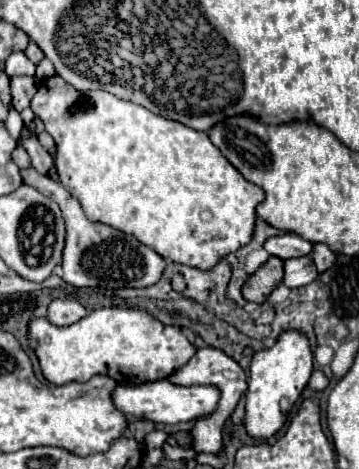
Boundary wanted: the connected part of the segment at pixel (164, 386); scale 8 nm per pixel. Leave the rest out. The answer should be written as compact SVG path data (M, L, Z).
M158 380L158 382L146 382L140 386L116 386L114 390L114 404L124 414L130 414L138 420L150 420L156 424L178 424L178 422L190 422L204 418L212 414L218 406L220 390L216 386L178 386L170 380Z

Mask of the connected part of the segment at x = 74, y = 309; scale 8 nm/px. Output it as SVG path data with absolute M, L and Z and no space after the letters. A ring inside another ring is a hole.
M52 300L50 306L48 306L48 320L54 324L54 326L70 326L78 320L82 320L84 316L88 314L88 310L76 302L76 300Z

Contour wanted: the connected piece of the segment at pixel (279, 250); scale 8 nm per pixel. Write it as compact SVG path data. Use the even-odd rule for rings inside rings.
M280 234L272 236L264 242L262 246L270 256L278 256L282 260L286 258L298 258L298 256L308 256L312 252L312 244L298 234Z

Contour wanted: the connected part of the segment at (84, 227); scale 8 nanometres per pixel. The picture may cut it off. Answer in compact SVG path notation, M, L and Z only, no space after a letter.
M34 168L22 170L24 184L34 186L42 194L46 194L50 200L58 202L62 216L66 220L66 246L64 246L64 258L62 258L62 270L64 276L62 280L68 282L74 288L144 288L152 286L160 280L166 260L156 254L152 248L144 246L140 240L136 240L130 234L124 234L108 224L98 224L90 222L84 212L80 202L56 180L38 174Z

